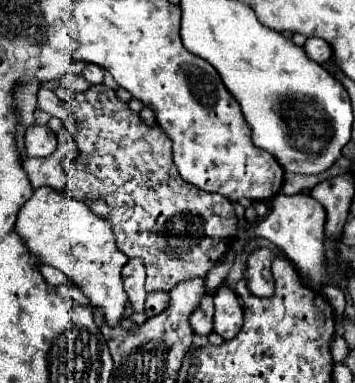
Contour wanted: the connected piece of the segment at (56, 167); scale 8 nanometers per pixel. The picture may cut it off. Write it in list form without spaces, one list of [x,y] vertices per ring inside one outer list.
[[[66,128],[60,130],[60,142],[58,148],[50,158],[26,158],[24,170],[32,182],[34,188],[50,186],[54,190],[64,190],[66,186],[66,174],[64,174],[64,158],[72,152],[74,142],[70,138],[70,132]]]

